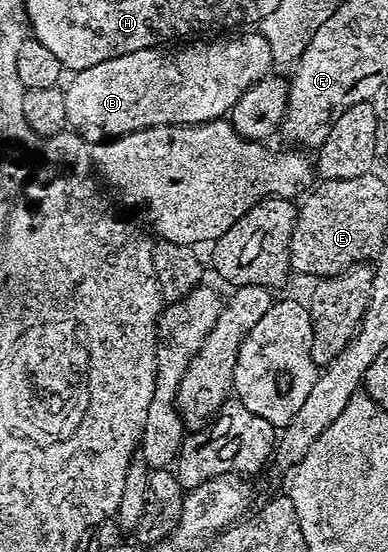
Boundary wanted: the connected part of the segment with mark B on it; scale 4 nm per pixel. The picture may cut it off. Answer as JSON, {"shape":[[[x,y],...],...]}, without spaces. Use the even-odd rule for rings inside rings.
{"shape":[[[221,37],[216,41],[205,41],[202,47],[189,47],[186,51],[181,51],[178,55],[164,55],[164,50],[150,49],[147,51],[136,51],[135,53],[127,53],[120,55],[114,59],[103,61],[99,65],[95,65],[91,69],[87,69],[73,79],[69,83],[69,88],[64,88],[63,94],[65,104],[67,105],[67,117],[69,118],[69,126],[80,138],[86,143],[92,145],[95,143],[103,143],[112,141],[122,135],[130,135],[133,131],[148,131],[150,127],[172,127],[174,125],[200,125],[202,123],[212,123],[220,120],[222,117],[228,116],[233,107],[243,97],[246,91],[262,78],[261,66],[265,63],[265,58],[271,55],[271,48],[268,42],[257,39],[229,39],[233,37]]]}

